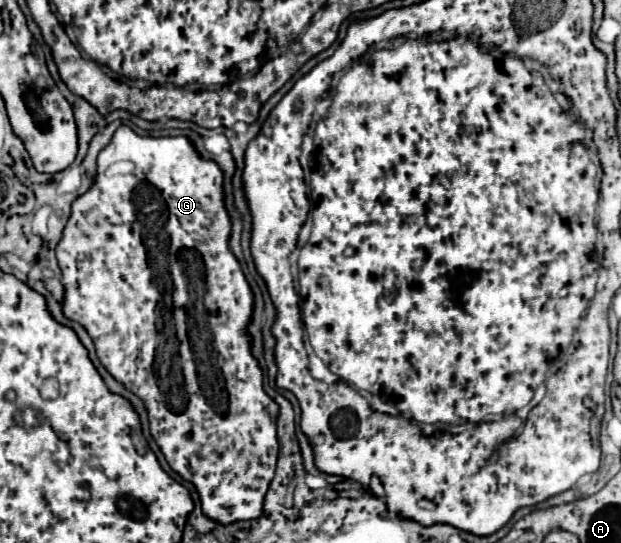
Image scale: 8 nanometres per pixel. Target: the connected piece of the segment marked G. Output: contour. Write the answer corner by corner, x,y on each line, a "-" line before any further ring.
121,125
111,143
105,145
97,155
97,175
89,191
79,195
71,205
71,217
63,229
63,235
55,247
57,263
61,269
61,281
65,287
63,299
63,315
71,321
81,323
89,337
93,339
95,351
103,367
129,389
139,399
143,399
149,419
149,431
159,449
163,451
167,463
173,471
177,471
183,479
189,479
201,499
203,513
221,523
229,525
241,519
257,519
263,513
263,499
269,489
269,483
275,473
279,441
277,441
277,415
279,405
263,391
263,371
259,361
251,353
253,337
247,333
247,327
253,317
253,291
243,275
243,269
237,257
229,249
229,235
231,235
231,221
229,211
225,207
225,191
223,191
223,171
221,167
211,161
203,159
189,137
141,137
135,135
127,125

